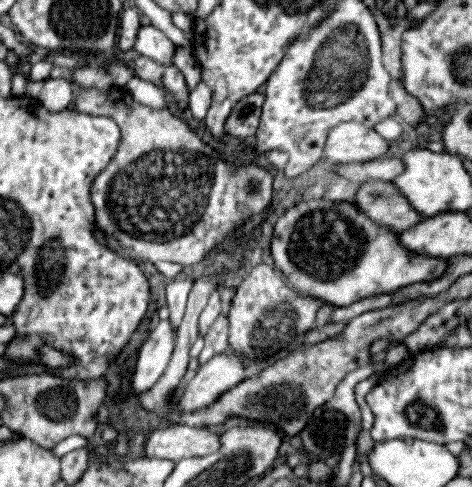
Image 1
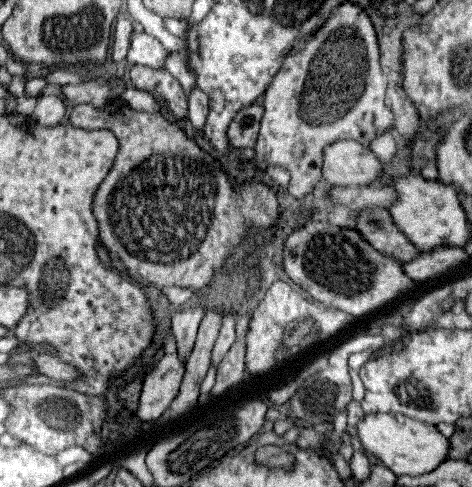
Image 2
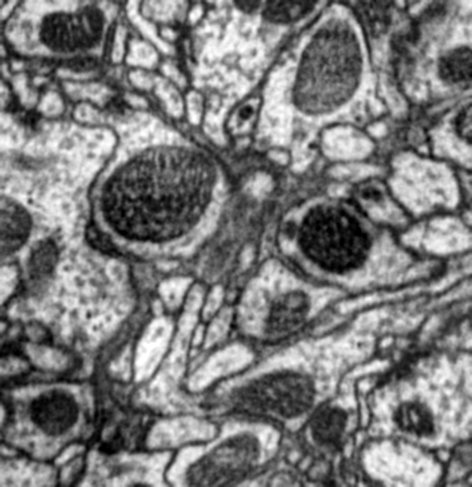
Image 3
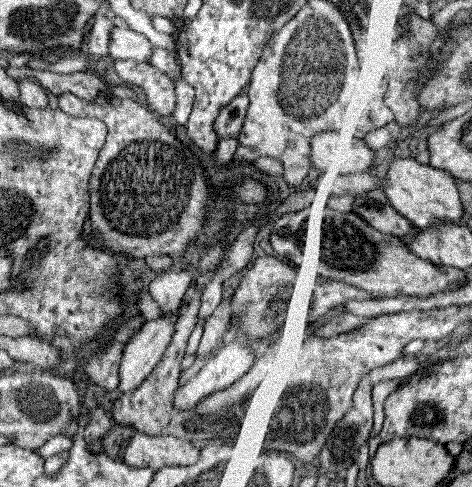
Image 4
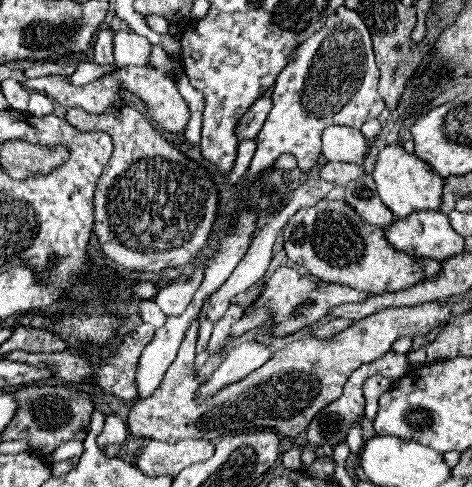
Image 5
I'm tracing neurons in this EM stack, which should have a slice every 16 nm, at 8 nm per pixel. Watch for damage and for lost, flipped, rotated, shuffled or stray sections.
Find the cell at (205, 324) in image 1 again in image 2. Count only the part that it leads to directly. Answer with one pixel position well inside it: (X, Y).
(228, 335)

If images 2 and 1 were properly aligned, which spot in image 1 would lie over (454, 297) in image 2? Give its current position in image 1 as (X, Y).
(459, 316)

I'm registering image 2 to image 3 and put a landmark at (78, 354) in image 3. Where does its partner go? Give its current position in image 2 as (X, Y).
(88, 371)

